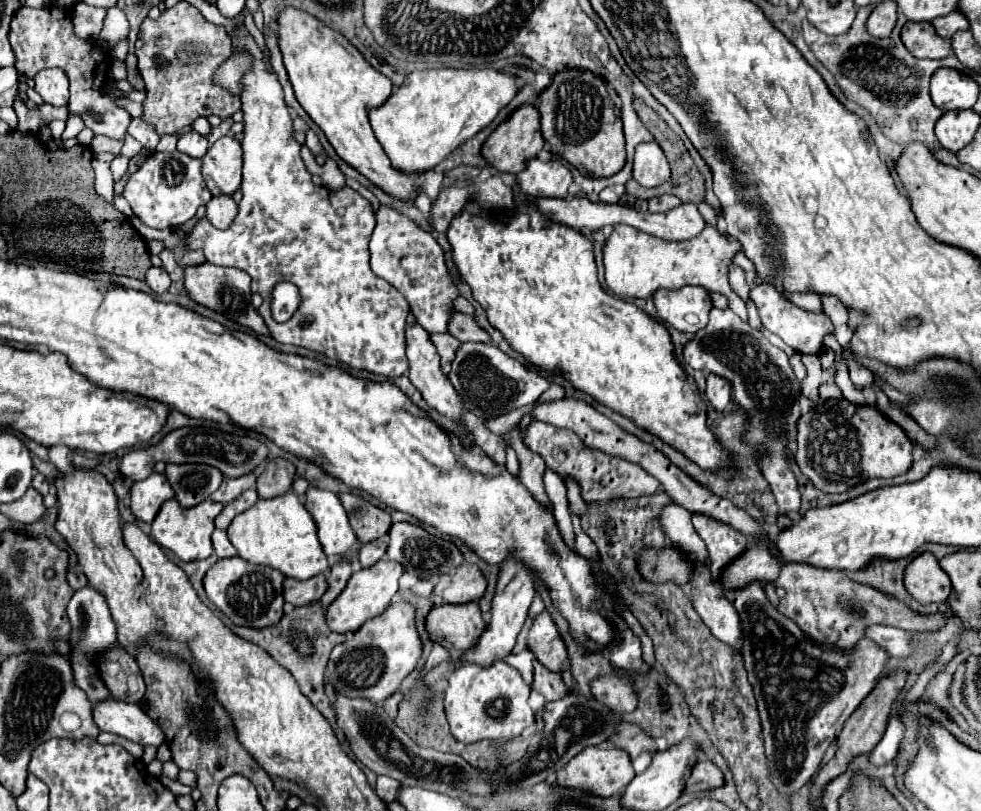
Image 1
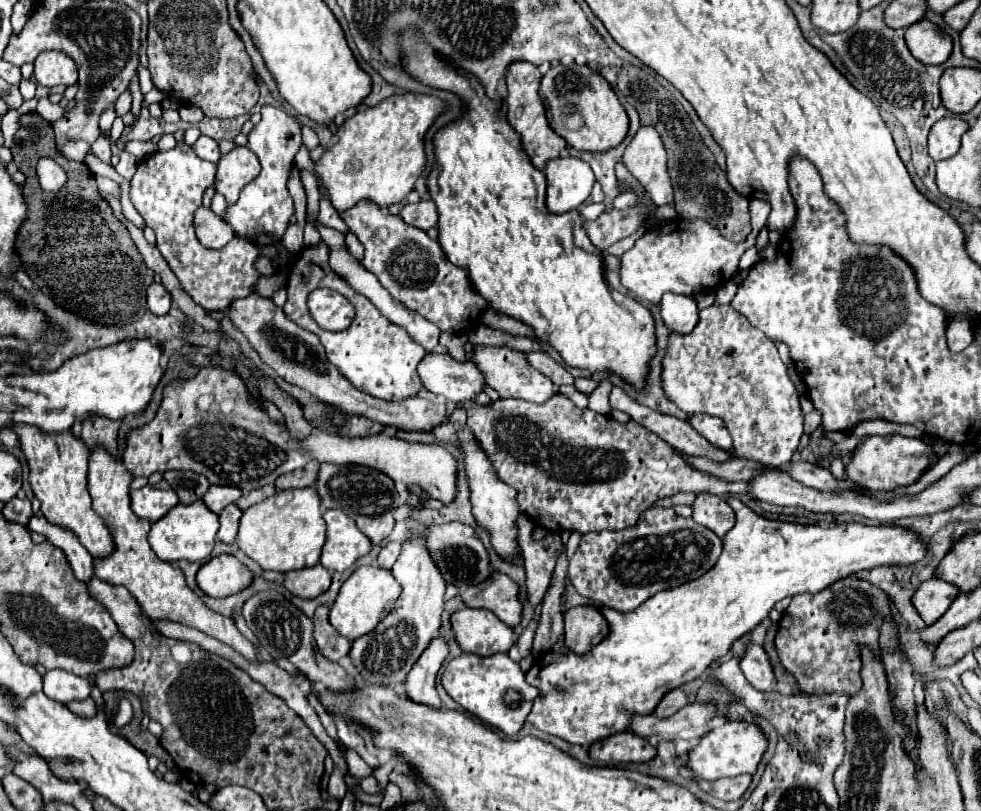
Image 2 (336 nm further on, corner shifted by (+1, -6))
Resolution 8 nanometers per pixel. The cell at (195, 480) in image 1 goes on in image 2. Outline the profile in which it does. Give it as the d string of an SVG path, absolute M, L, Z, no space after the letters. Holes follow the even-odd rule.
M166 471L164 479L170 483L174 493L178 495L180 503L190 505L196 499L204 497L204 491L208 491L210 483L204 475L192 473L192 471Z

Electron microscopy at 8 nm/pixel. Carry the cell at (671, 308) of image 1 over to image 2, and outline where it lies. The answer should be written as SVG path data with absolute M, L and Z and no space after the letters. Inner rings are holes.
M666 293L660 301L660 315L674 333L690 333L698 325L698 307L694 297Z

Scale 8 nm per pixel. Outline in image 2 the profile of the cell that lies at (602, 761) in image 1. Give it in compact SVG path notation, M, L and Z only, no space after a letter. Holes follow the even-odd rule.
M622 731L608 739L598 739L590 745L590 757L604 765L616 763L646 763L656 755L656 749L642 737Z

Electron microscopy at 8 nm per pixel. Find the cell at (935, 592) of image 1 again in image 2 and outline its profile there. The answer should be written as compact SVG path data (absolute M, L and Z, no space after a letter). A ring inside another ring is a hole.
M938 577L924 581L914 597L912 603L916 607L916 611L920 613L920 617L924 619L926 625L936 623L950 607L950 603L958 597L958 589L946 581L940 581Z

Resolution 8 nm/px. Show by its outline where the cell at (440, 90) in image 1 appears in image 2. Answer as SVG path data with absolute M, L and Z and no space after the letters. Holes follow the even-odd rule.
M402 93L392 95L378 103L376 107L368 107L366 111L360 109L356 115L346 119L342 127L338 129L338 143L330 147L322 159L316 163L316 173L320 175L320 181L330 193L330 201L336 211L346 211L354 207L360 199L372 199L374 203L388 207L392 203L400 203L412 189L414 181L422 175L426 167L426 149L424 149L424 137L432 123L448 109L448 103L440 101L434 95L422 95L422 93Z

